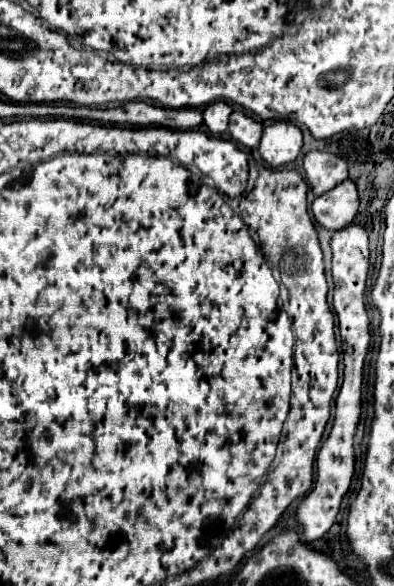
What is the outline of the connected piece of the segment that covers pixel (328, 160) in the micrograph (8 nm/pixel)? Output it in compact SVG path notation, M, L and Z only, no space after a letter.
M323 151L305 153L303 169L315 197L327 193L329 189L347 179L347 163L341 157Z

